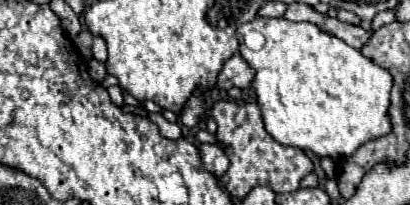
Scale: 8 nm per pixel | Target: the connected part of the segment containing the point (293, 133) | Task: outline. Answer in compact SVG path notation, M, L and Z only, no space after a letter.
M255 18L237 30L239 54L255 70L251 88L263 112L265 130L283 146L311 150L317 156L351 156L361 144L371 138L383 136L391 130L387 120L391 74L371 60L361 56L359 50L347 46L343 40L321 32L307 22L289 22L285 18Z

